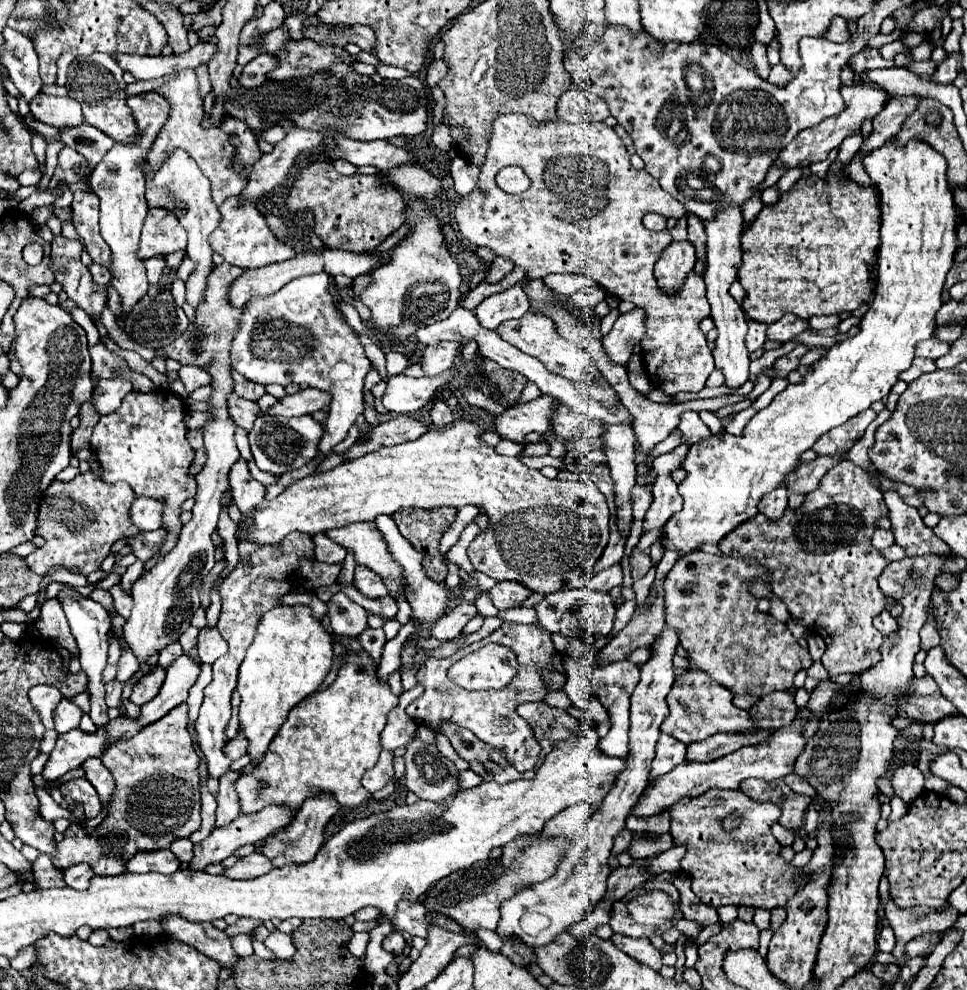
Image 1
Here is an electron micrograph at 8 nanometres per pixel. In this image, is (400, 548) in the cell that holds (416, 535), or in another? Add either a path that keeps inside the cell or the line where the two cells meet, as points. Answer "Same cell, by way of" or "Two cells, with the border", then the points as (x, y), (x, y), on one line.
Two cells, with the border (392, 516), (401, 535), (417, 551), (422, 553), (420, 562), (427, 572), (428, 578), (433, 579), (437, 583), (445, 582)

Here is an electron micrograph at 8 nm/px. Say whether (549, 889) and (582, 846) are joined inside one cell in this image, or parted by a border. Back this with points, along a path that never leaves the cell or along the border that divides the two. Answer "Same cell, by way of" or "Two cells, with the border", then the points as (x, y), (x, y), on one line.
Same cell, by way of (568, 869)

